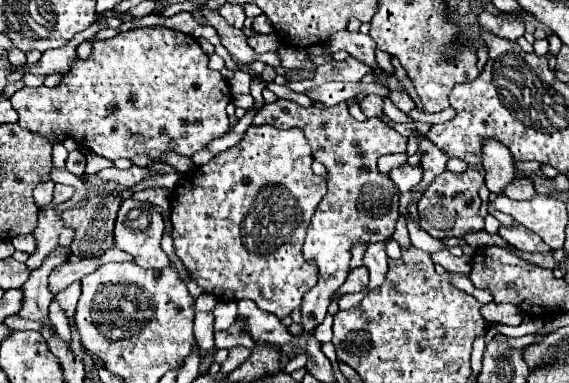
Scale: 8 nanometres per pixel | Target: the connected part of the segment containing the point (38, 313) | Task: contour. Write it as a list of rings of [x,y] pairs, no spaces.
[[[61,247],[61,251],[49,255],[39,269],[31,271],[29,279],[21,287],[25,299],[23,299],[23,309],[19,311],[19,317],[31,319],[31,321],[49,321],[47,309],[49,309],[49,303],[53,301],[53,295],[49,293],[47,277],[55,267],[65,263],[69,255],[71,255],[71,249]]]

